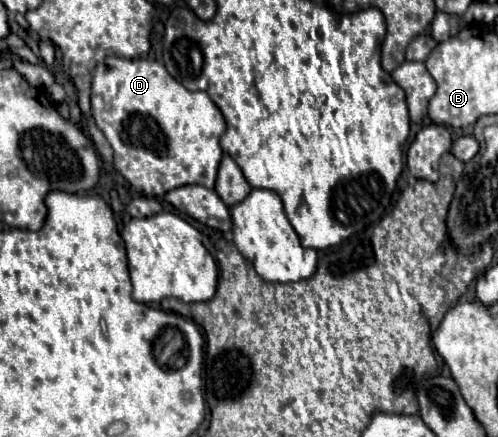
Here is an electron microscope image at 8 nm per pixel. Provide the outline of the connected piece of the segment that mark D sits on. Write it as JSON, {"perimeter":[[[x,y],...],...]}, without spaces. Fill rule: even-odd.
{"perimeter":[[[106,57],[92,73],[90,81],[90,105],[96,127],[106,135],[114,149],[116,171],[142,195],[162,199],[170,189],[198,183],[214,189],[218,165],[222,159],[220,137],[226,129],[226,121],[220,109],[204,91],[188,91],[180,85],[162,63],[148,59],[124,59]]]}

